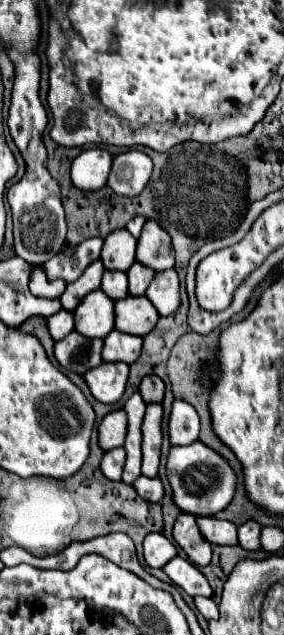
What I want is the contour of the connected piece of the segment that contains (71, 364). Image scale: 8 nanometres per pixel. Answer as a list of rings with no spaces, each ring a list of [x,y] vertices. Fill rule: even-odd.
[[[71,332],[63,340],[55,342],[55,360],[69,372],[85,374],[87,370],[99,366],[103,340],[87,340],[77,332]]]

